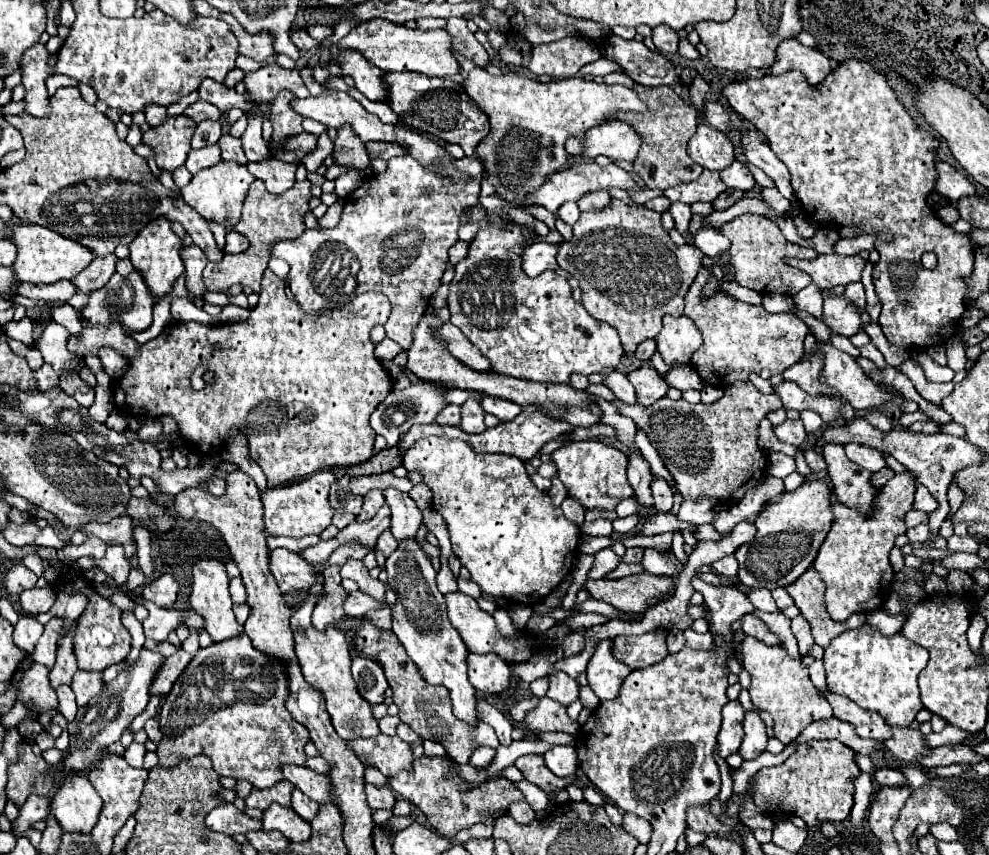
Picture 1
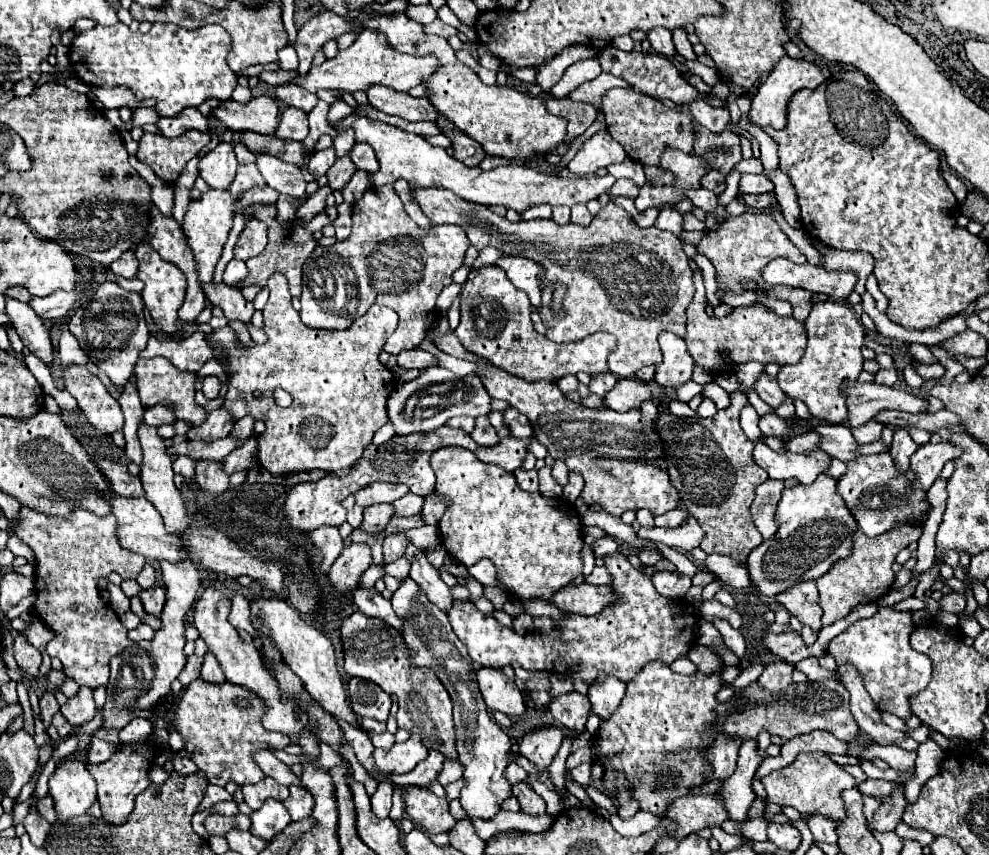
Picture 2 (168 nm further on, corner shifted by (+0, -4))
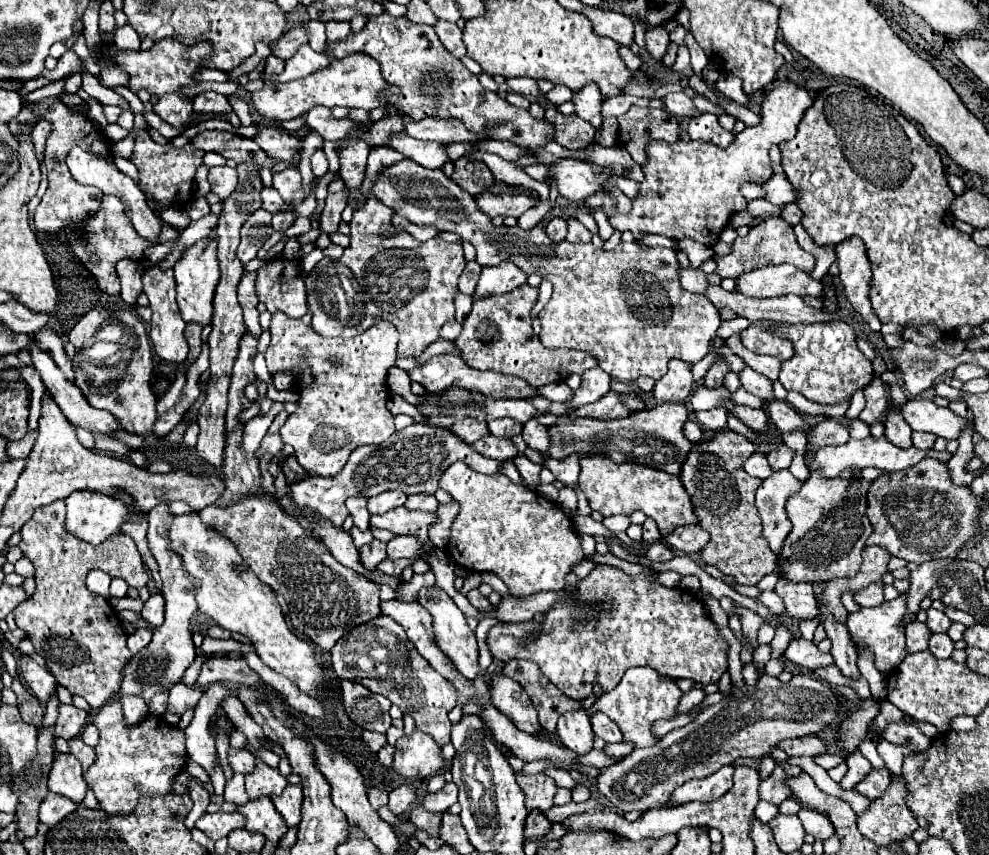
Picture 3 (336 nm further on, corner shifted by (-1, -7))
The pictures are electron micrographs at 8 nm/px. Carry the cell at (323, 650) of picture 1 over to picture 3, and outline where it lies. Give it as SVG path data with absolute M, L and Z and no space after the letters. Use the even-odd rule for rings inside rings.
M196 512L174 516L172 524L168 526L168 536L172 552L180 554L184 572L188 572L196 586L198 610L212 618L218 626L248 636L260 660L274 672L292 680L302 692L312 698L322 696L326 680L324 670L316 662L312 644L288 628L284 616L280 614L280 604L274 590L266 586L248 568L248 564L244 564L234 542L222 536L218 530L206 526ZM238 566L244 566L244 570L238 570Z

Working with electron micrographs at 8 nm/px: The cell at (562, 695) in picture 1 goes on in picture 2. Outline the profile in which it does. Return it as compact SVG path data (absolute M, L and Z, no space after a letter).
M577 691L557 695L553 699L553 703L549 705L549 711L555 717L555 721L561 723L563 727L575 729L575 731L585 729L589 709L591 709L589 699L585 695L581 695L581 693L577 693Z

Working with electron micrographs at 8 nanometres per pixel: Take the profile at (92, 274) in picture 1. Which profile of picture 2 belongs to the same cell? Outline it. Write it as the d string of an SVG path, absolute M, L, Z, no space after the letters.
M73 289L73 291L55 291L55 295L33 297L29 305L33 307L33 311L41 319L61 319L61 317L67 315L67 311L71 307L75 307L79 297L81 297L81 293L77 289Z

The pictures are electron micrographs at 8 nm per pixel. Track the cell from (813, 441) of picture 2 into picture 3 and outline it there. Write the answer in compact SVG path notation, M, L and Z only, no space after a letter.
M780 446L780 450L776 452L776 450L772 450L772 452L768 452L766 454L766 458L768 458L768 464L772 466L772 470L782 470L782 468L788 468L790 466L790 462L792 462L792 456L794 456L794 452L788 448L788 446Z

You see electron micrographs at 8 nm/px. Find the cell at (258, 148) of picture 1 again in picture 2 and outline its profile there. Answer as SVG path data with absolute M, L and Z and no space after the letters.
M255 155L255 165L261 171L263 179L269 187L279 193L291 197L303 197L306 191L306 181L301 175L301 169L291 163L283 163L279 159L271 159L269 155Z

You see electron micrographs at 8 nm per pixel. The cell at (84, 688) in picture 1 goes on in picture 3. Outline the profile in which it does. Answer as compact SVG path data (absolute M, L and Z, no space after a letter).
M60 704L60 714L54 726L54 738L64 738L64 740L76 738L86 726L86 722L88 722L88 712L72 704Z

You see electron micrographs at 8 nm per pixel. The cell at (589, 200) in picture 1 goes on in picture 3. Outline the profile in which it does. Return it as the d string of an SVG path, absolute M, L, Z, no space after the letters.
M570 218L568 220L568 236L566 236L568 242L590 242L592 240L592 234L588 232L588 228L578 222L576 218Z

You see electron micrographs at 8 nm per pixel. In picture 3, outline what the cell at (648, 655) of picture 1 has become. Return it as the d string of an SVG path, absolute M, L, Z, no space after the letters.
M596 566L586 578L580 578L574 592L578 602L560 602L562 614L550 610L546 622L520 622L520 624L498 624L488 634L488 646L496 660L508 662L512 658L526 658L540 666L566 696L574 700L584 700L592 694L594 682L608 692L616 688L616 682L624 676L628 668L648 666L664 678L690 678L700 684L716 684L720 676L728 670L728 648L730 644L722 638L716 624L704 612L702 600L682 588L666 588L654 580L656 572L640 572L636 576L626 574L616 566Z

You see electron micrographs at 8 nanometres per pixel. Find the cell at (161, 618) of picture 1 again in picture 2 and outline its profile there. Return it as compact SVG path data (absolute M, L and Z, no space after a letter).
M141 623L141 625L137 625L133 631L129 631L129 637L131 637L135 643L139 643L139 641L149 641L149 639L153 639L153 635L155 635L155 631L153 631L149 625L145 625L145 623Z

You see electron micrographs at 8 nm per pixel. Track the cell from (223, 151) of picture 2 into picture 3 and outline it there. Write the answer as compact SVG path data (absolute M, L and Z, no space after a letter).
M218 166L218 168L210 168L208 180L210 180L212 192L214 192L216 196L220 196L222 200L226 200L226 198L236 190L236 184L238 184L236 168L232 168L232 166Z

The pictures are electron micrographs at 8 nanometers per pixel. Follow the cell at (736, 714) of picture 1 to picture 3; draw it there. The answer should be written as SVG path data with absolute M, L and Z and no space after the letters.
M728 764L728 766L722 766L710 778L688 780L672 794L672 798L666 806L676 808L676 806L684 806L684 804L694 802L694 800L714 802L716 798L722 798L732 788L732 774L734 774L734 768Z

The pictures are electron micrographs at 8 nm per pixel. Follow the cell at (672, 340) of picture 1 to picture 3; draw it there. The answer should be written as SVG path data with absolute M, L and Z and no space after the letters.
M672 360L668 364L668 374L662 376L652 394L658 402L684 402L692 392L694 380L690 372L690 364L682 360Z

